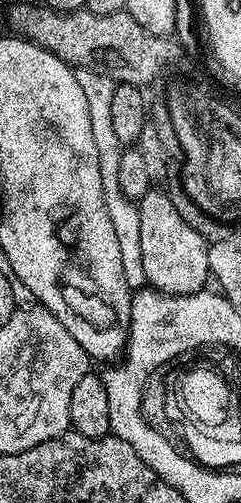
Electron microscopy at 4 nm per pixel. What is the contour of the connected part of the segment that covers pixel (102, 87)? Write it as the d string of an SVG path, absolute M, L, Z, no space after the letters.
M75 70L77 80L81 84L81 92L85 92L85 100L89 103L89 118L93 124L93 140L97 140L97 156L101 168L101 184L103 185L103 199L109 212L109 221L113 223L113 233L117 236L117 244L121 247L121 268L132 288L147 286L145 264L141 264L141 216L138 205L125 196L119 186L119 155L121 144L117 140L117 132L113 132L113 94L117 85L115 79L99 74L95 70Z

